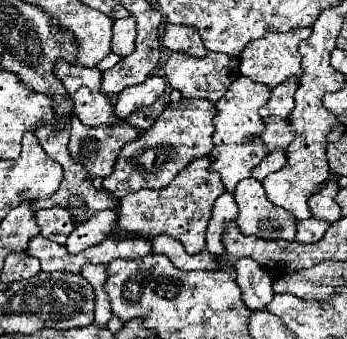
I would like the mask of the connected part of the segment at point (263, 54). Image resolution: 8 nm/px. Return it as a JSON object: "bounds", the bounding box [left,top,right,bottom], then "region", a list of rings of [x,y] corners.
{"bounds":[240,28,310,88],"region":[[[294,28],[290,32],[268,32],[264,38],[250,42],[246,50],[240,54],[240,74],[246,78],[252,78],[254,82],[266,84],[270,88],[290,80],[290,78],[300,78],[302,76],[302,66],[300,66],[300,54],[298,54],[298,44],[310,36],[310,28]]]}

